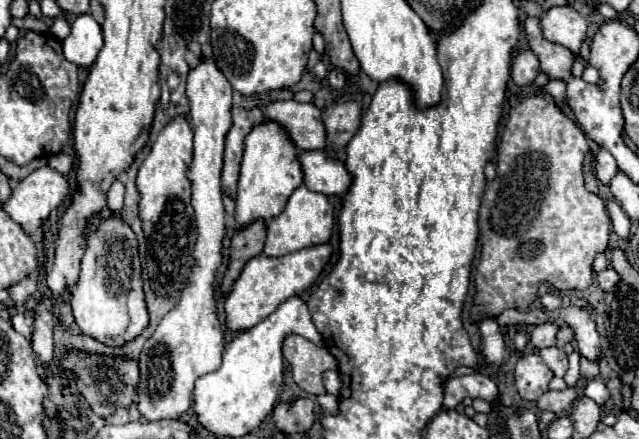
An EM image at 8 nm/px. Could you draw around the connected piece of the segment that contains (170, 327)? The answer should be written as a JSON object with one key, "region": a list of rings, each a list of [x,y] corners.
{"region":[[[201,59],[199,67],[189,71],[187,97],[191,107],[191,123],[195,131],[193,159],[187,167],[187,179],[191,181],[191,205],[197,219],[197,243],[193,247],[193,267],[189,283],[183,287],[175,307],[163,317],[153,337],[145,343],[139,355],[141,383],[137,407],[147,421],[159,421],[163,417],[179,417],[191,407],[193,385],[201,375],[215,371],[221,365],[225,349],[223,327],[217,317],[215,299],[215,277],[223,263],[221,247],[225,237],[225,209],[223,209],[223,187],[221,167],[225,135],[231,127],[231,97],[233,89],[225,75],[217,69],[211,59]]]}

